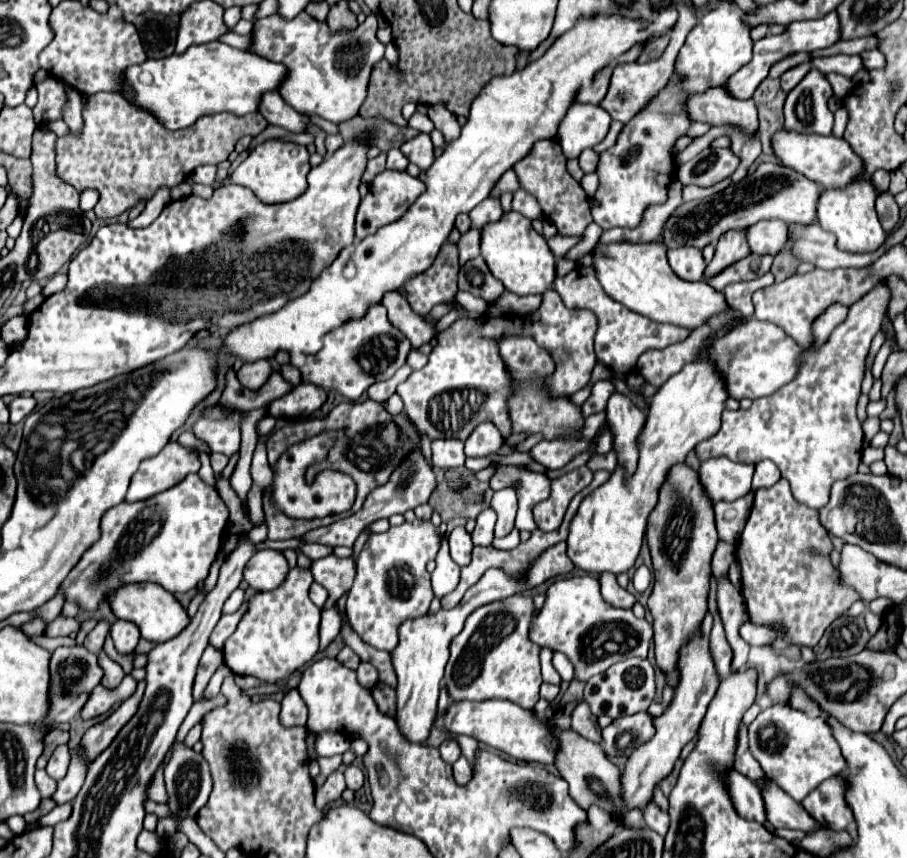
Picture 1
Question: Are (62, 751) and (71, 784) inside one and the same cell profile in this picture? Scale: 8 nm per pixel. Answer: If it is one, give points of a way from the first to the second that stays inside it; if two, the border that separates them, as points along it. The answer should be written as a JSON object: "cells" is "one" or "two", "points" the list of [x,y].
{"cells":"two","points":[[57,781],[62,780],[67,775],[70,766],[70,750]]}

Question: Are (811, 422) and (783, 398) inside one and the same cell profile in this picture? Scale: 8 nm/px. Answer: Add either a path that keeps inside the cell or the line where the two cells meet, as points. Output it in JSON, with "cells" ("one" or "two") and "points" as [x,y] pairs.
{"cells":"one","points":[[805,421]]}

